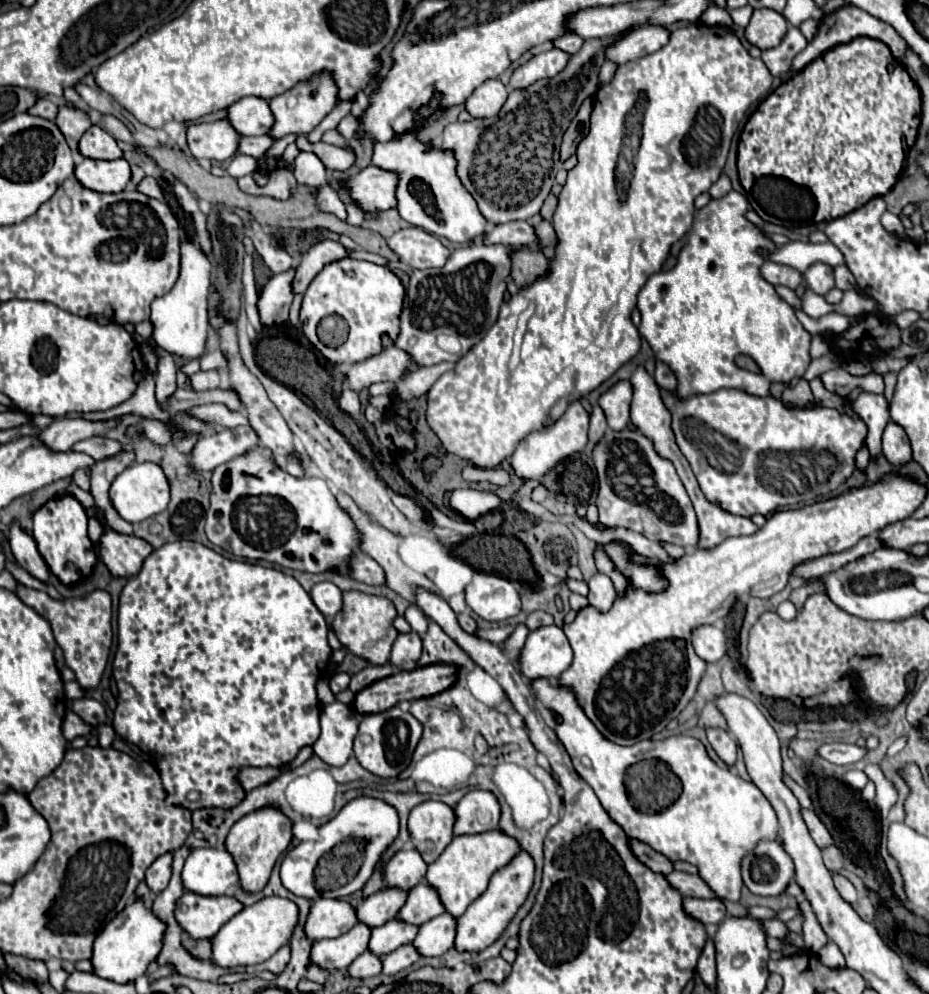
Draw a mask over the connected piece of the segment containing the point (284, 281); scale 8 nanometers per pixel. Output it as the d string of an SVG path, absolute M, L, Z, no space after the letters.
M294 270L276 274L260 290L256 308L260 314L262 326L274 326L280 322L288 322L288 310L294 298L292 276L294 276Z

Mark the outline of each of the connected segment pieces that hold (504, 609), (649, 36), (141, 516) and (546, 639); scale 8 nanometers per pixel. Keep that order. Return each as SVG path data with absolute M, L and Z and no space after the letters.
M474 572L472 582L466 586L466 604L482 618L500 622L510 616L516 616L520 612L520 596L514 584L508 578L502 578L498 574L484 574L484 572Z
M662 26L636 28L616 38L608 46L608 50L604 50L604 56L614 64L626 64L630 60L636 60L660 50L668 42L668 36L670 36L668 28L662 28Z
M136 462L136 464L128 466L122 474L118 474L118 478L112 482L110 498L114 502L114 508L118 510L118 514L124 520L128 520L132 524L142 522L168 508L168 502L170 502L168 478L164 478L164 470L160 470L160 466L156 466L154 462L142 462L142 464Z
M550 624L528 634L520 654L520 672L524 678L558 678L570 664L572 648L562 628Z

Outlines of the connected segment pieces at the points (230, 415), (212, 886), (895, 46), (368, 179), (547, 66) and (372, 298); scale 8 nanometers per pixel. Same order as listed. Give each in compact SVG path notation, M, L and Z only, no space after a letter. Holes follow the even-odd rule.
M222 404L194 406L188 410L188 414L196 414L196 418L204 418L204 422L216 422L216 426L220 426L220 428L236 428L236 426L248 424L248 414L230 412Z
M196 848L182 870L184 888L202 896L222 896L238 884L238 870L228 850Z
M846 4L846 6L838 8L838 10L834 10L834 12L822 16L814 40L806 46L806 50L804 50L802 54L798 54L798 56L794 58L792 66L794 66L794 70L802 70L802 68L808 66L812 60L816 60L820 54L832 50L834 46L838 46L838 44L848 44L848 42L852 42L852 40L856 40L856 38L862 38L862 36L868 36L868 38L874 38L874 40L884 42L884 44L892 50L892 56L894 56L896 60L904 60L906 50L908 50L908 44L904 42L904 38L902 38L890 24L886 24L886 22L882 22L882 20L876 20L874 16L870 16L868 12L864 12L864 10L856 8L856 6Z
M368 166L358 174L346 178L342 188L348 190L354 204L366 214L378 214L396 206L394 188L396 188L396 174Z
M558 48L532 56L524 66L520 66L512 74L510 86L526 88L526 86L532 86L534 82L538 82L540 78L554 78L556 74L560 74L560 70L564 70L564 66L568 64L568 58L570 56Z
M342 258L324 266L318 276L308 286L302 310L300 310L300 324L304 336L318 348L332 364L352 364L370 358L372 354L380 354L392 346L398 338L398 324L400 324L400 310L404 302L404 286L396 274L392 274L386 266L378 266L364 260ZM328 314L340 314L350 326L348 340L338 348L328 348L316 338L318 322Z

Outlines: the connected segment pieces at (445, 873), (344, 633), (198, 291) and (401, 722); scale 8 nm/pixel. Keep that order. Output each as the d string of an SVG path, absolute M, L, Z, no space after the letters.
M490 830L484 834L470 834L470 836L456 836L448 848L438 856L434 864L428 866L426 882L434 886L440 894L440 900L452 916L462 916L466 908L488 888L490 876L504 868L512 858L520 854L520 844L516 838L504 834L502 830Z
M348 590L342 594L344 594L344 610L340 610L340 614L336 614L334 620L330 622L338 640L352 654L366 658L372 664L386 664L390 658L392 642L398 636L398 632L392 628L392 620L396 618L394 604L388 598L370 596L358 590Z
M182 240L180 246L180 276L176 286L152 302L150 322L154 328L154 342L184 358L200 358L204 354L204 342L210 327L208 318L208 299L210 296L210 260L200 250L198 240Z
M392 706L386 712L378 714L366 714L358 724L358 734L354 738L354 756L368 772L390 778L398 776L412 758L412 752L422 736L422 724L410 714L402 712L398 706Z

